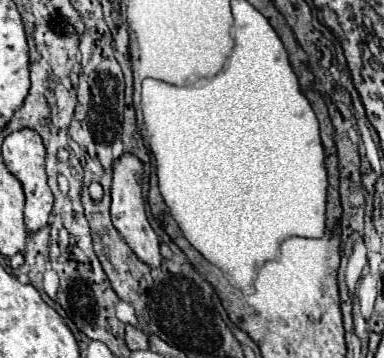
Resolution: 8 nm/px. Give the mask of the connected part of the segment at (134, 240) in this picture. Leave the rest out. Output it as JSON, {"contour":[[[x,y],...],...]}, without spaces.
{"contour":[[[126,152],[122,154],[116,162],[114,162],[114,174],[112,174],[112,206],[110,206],[110,214],[112,214],[112,224],[114,228],[120,232],[120,236],[126,240],[126,244],[134,250],[134,254],[146,262],[148,266],[160,266],[162,256],[158,250],[158,236],[154,234],[148,218],[146,218],[146,210],[144,210],[144,198],[142,198],[142,186],[140,186],[140,172],[142,172],[142,162]]]}

